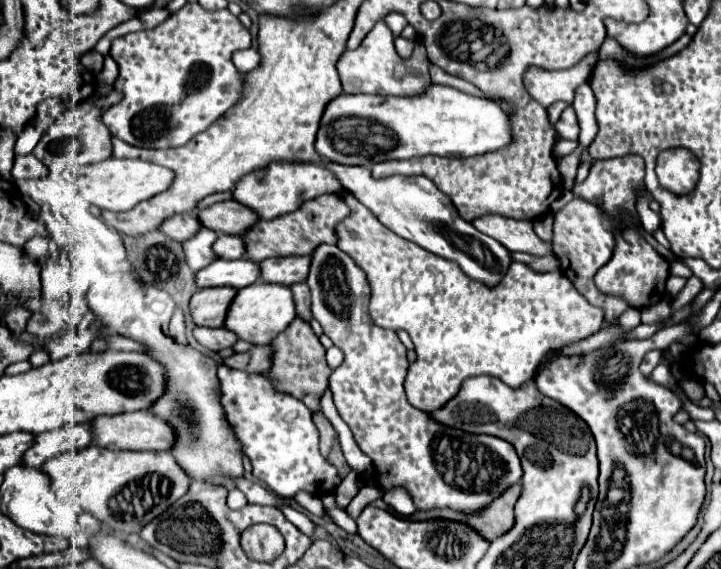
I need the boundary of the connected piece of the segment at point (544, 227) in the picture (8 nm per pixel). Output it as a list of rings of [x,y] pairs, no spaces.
[[[546,213],[534,221],[534,231],[542,241],[552,239],[552,213]]]

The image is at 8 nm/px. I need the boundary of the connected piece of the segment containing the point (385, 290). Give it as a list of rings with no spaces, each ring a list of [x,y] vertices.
[[[351,194],[341,195],[352,209],[352,215],[336,227],[338,247],[366,273],[370,285],[370,317],[382,329],[406,331],[416,347],[418,359],[410,365],[406,377],[406,395],[410,405],[416,409],[428,413],[444,407],[458,395],[462,381],[476,375],[492,375],[510,387],[520,387],[532,379],[542,357],[600,331],[604,323],[604,309],[594,307],[580,297],[580,293],[572,287],[572,283],[568,283],[568,279],[564,279],[564,275],[560,275],[560,271],[536,273],[514,261],[500,285],[490,289],[484,283],[468,279],[454,261],[424,251],[416,243],[390,231]]]

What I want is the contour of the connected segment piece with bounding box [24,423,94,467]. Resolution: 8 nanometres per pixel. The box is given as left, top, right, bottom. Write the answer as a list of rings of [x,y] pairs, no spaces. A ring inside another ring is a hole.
[[[64,425],[56,431],[48,431],[44,435],[36,435],[34,447],[30,447],[24,453],[24,463],[30,467],[42,467],[48,459],[72,451],[72,449],[82,449],[92,443],[92,425]],[[80,427],[84,429],[84,437],[80,437]]]

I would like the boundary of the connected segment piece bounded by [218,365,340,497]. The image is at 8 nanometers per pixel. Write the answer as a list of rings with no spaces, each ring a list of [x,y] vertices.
[[[220,365],[218,379],[226,419],[230,427],[234,427],[242,451],[250,457],[252,475],[256,479],[282,497],[294,497],[302,489],[314,495],[322,495],[338,487],[338,471],[320,455],[318,429],[312,421],[312,413],[304,403],[292,399],[290,395],[278,395],[264,373],[250,375]]]

